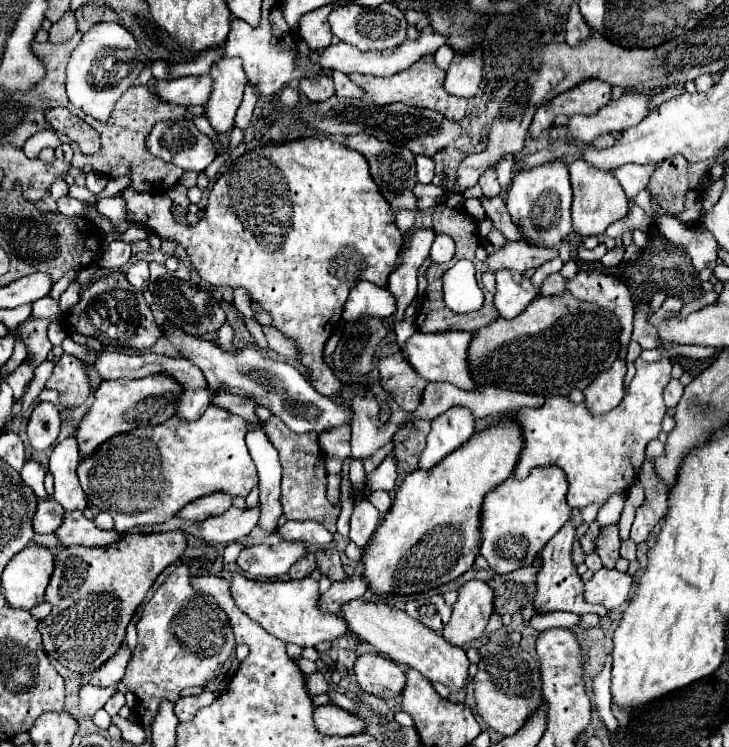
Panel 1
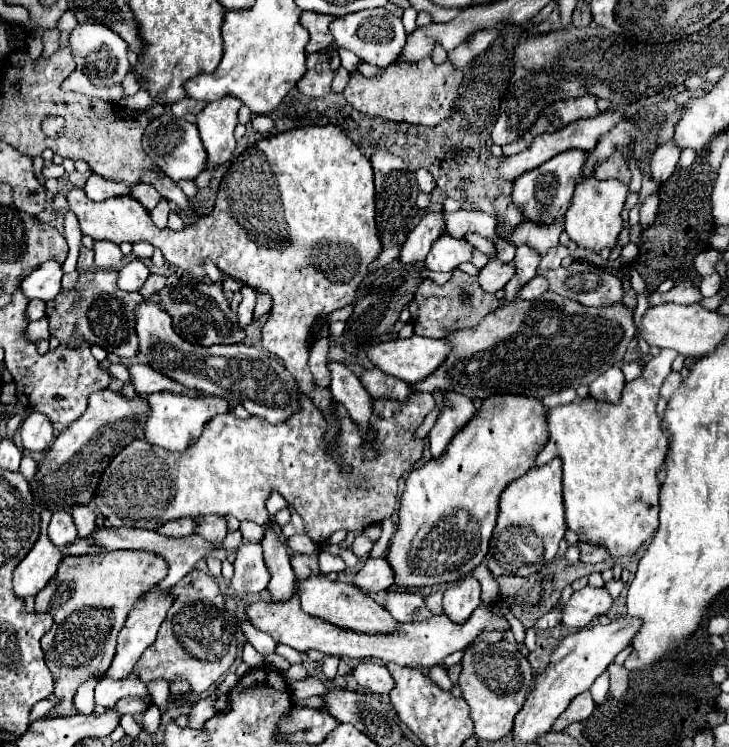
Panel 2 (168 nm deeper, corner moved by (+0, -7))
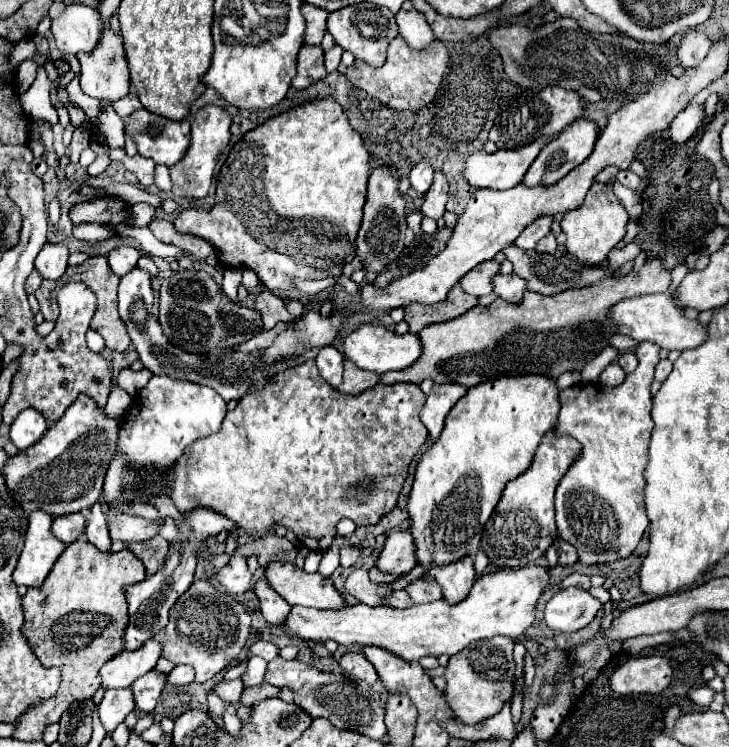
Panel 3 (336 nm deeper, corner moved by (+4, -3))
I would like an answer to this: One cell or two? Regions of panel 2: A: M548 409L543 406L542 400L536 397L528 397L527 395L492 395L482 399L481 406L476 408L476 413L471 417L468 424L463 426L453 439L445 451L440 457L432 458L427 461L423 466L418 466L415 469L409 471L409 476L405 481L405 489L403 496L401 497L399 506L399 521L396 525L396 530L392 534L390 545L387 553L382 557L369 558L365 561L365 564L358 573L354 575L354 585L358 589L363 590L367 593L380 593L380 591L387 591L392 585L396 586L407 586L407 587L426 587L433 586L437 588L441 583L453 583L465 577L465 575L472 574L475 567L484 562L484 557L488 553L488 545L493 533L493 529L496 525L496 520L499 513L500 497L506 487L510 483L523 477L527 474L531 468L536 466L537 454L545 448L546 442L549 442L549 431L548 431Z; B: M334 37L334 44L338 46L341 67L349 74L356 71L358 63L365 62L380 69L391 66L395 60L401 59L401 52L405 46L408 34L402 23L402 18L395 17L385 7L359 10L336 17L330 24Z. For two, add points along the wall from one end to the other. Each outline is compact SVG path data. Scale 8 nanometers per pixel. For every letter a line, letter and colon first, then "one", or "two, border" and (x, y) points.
A: two, border (385, 555), (392, 568), (394, 584)
B: two, border (339, 48), (341, 46), (347, 48), (360, 61)

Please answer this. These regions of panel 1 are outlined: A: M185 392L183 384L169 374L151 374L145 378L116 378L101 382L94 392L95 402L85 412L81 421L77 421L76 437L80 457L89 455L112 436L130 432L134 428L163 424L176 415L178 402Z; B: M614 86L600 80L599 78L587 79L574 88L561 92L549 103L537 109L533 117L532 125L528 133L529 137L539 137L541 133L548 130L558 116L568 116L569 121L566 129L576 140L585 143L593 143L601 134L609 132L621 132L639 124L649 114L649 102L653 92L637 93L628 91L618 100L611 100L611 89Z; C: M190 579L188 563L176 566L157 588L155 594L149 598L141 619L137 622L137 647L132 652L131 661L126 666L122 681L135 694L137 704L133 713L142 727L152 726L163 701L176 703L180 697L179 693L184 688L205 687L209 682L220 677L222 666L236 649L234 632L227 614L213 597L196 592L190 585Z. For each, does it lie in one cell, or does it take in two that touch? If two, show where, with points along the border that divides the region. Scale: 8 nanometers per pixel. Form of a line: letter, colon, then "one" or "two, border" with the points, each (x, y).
A: one
B: two, border (611, 101), (591, 116), (575, 114), (569, 117)
C: one

